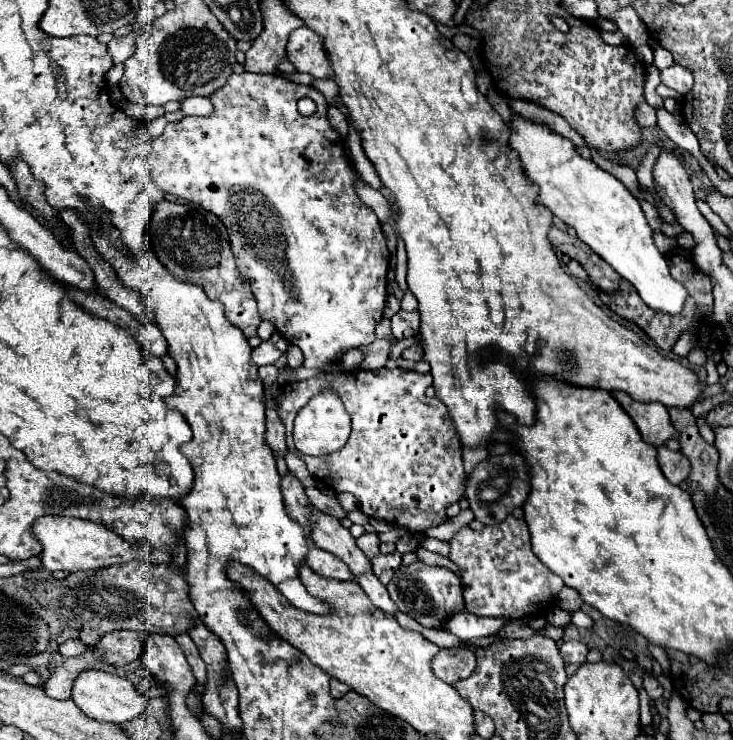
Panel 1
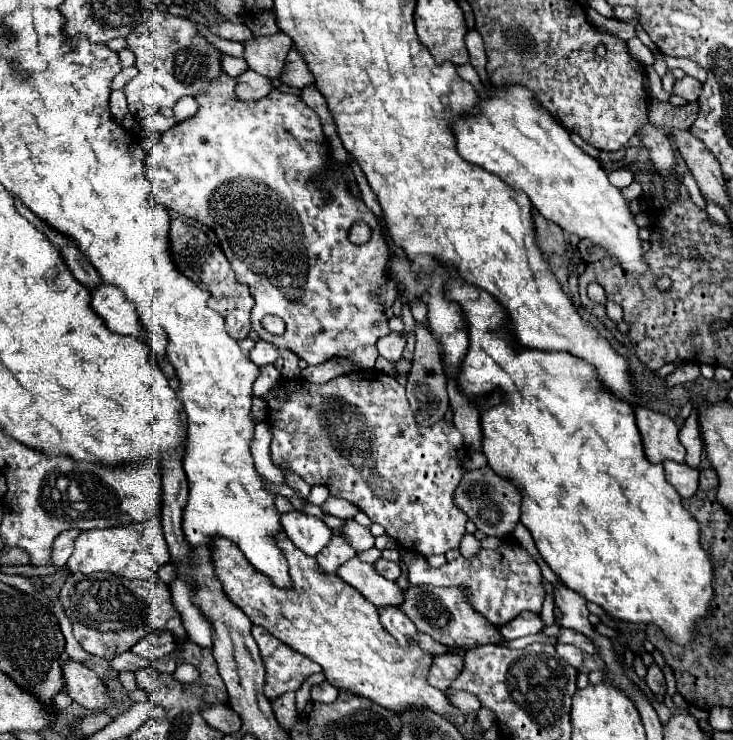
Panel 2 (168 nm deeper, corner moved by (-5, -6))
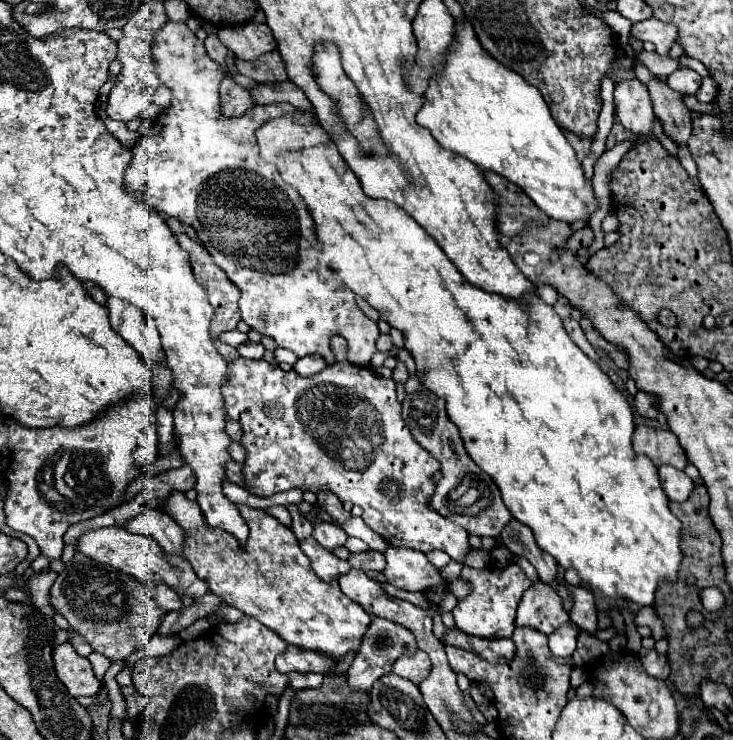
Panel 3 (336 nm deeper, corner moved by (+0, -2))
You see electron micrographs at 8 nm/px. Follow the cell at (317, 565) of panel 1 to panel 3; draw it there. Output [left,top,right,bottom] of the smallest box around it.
[312,522,346,550]

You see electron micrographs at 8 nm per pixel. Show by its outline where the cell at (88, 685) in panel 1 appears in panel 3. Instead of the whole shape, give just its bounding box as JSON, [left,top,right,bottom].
[52,642,100,698]

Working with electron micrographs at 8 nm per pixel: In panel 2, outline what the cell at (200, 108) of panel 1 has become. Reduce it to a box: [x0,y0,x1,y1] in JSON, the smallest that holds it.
[173,98,199,122]

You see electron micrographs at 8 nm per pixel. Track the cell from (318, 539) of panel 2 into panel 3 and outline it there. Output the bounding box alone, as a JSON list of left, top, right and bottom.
[300,538,352,582]

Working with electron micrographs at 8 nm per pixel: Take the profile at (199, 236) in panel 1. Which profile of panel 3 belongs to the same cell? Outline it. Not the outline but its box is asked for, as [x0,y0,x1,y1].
[178,234,240,340]

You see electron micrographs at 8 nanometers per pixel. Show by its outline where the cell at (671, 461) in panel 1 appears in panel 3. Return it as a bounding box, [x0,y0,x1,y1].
[658,466,694,502]

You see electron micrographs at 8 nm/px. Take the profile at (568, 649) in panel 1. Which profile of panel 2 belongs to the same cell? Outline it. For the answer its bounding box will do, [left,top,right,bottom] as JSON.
[557,644,583,668]

